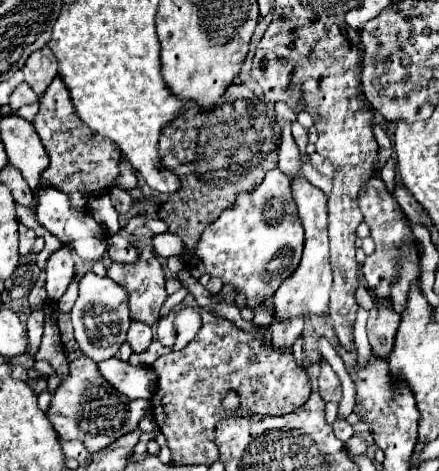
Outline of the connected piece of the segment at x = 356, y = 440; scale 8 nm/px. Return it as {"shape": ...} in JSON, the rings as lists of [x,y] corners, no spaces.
{"shape":[[[354,434],[348,442],[344,442],[344,446],[350,454],[364,454],[366,452],[366,440],[360,434]]]}

